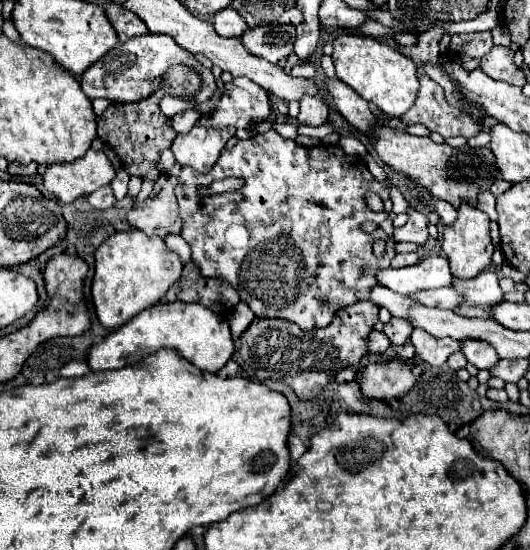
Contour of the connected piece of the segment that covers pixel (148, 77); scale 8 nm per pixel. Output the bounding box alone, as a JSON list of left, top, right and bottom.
[80,33,216,103]

